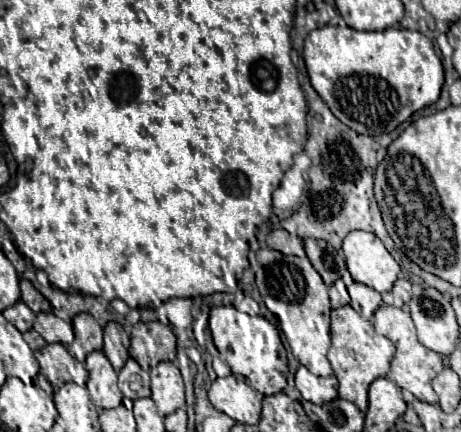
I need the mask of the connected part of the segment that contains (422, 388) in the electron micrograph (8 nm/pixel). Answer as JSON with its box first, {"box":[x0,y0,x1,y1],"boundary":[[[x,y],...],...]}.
{"box":[372,304,442,404],"boundary":[[[382,304],[382,306],[374,312],[372,318],[374,318],[372,322],[374,322],[376,332],[382,334],[382,336],[386,336],[388,340],[392,340],[392,342],[396,344],[396,354],[394,354],[394,358],[392,358],[392,366],[390,366],[390,372],[386,374],[386,378],[392,380],[392,382],[396,382],[400,388],[410,390],[418,400],[436,404],[436,402],[438,402],[438,396],[436,396],[436,392],[432,390],[432,384],[430,384],[430,382],[432,382],[432,378],[434,378],[436,374],[442,372],[442,356],[436,354],[436,352],[432,352],[432,350],[428,350],[424,344],[418,342],[414,322],[412,322],[410,314],[404,312],[402,308]]]}

